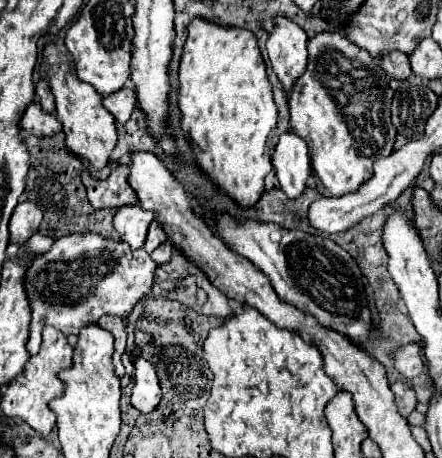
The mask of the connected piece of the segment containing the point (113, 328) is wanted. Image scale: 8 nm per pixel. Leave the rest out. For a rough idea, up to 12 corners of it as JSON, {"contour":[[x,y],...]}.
{"contour":[[105,314],[97,322],[115,336],[113,364],[117,376],[125,376],[121,354],[125,352],[125,326],[119,316]]}

